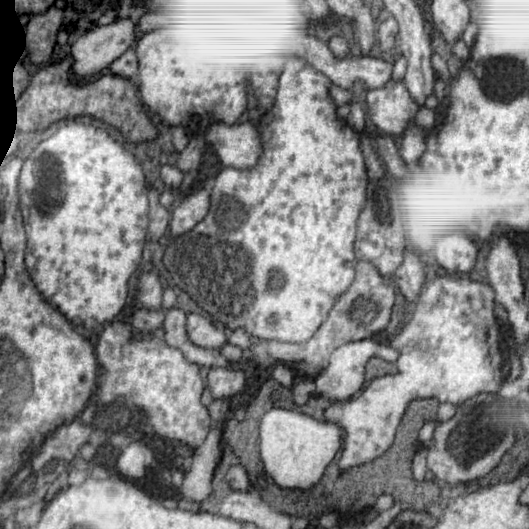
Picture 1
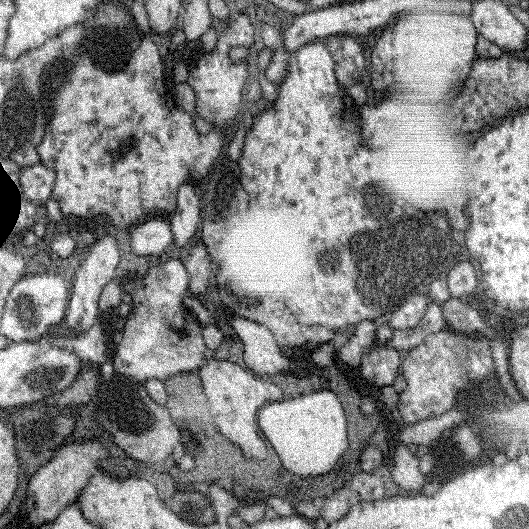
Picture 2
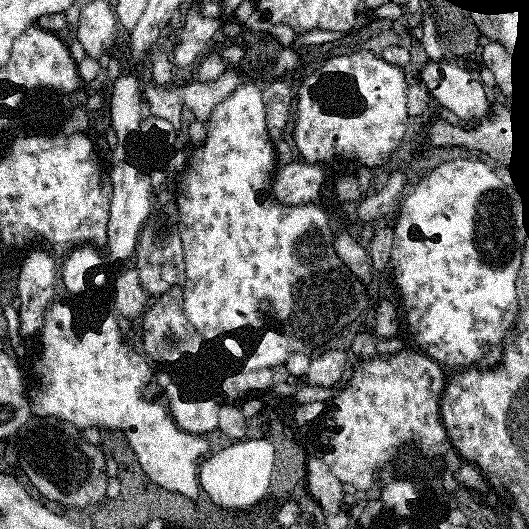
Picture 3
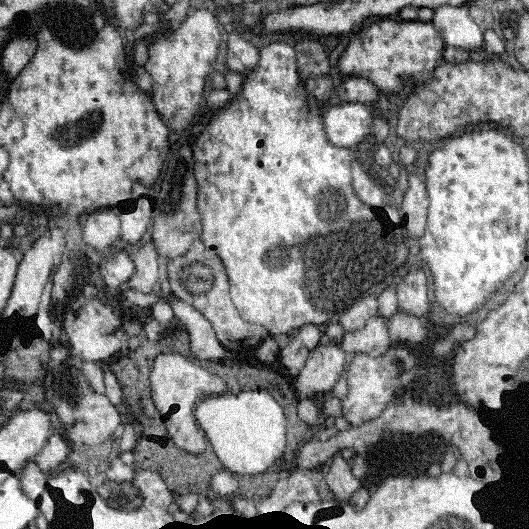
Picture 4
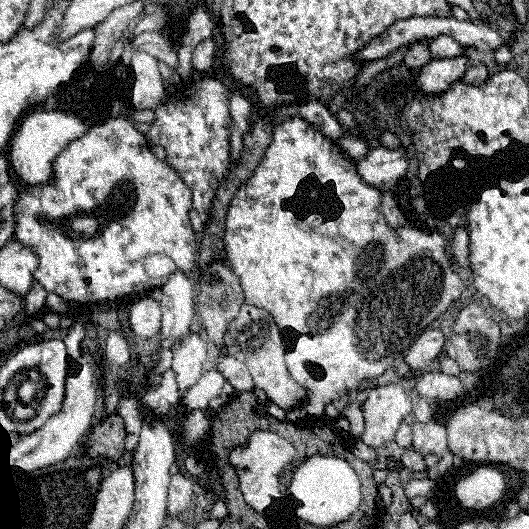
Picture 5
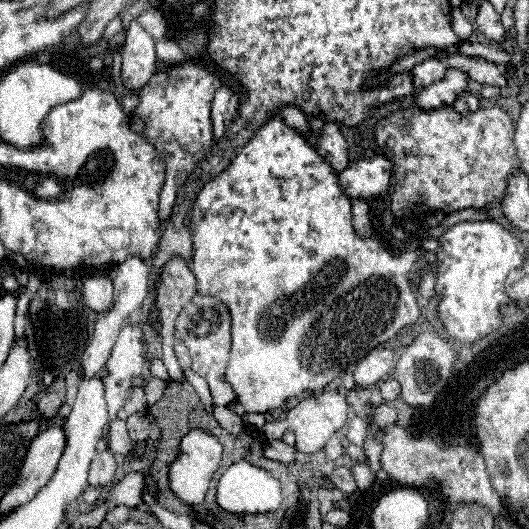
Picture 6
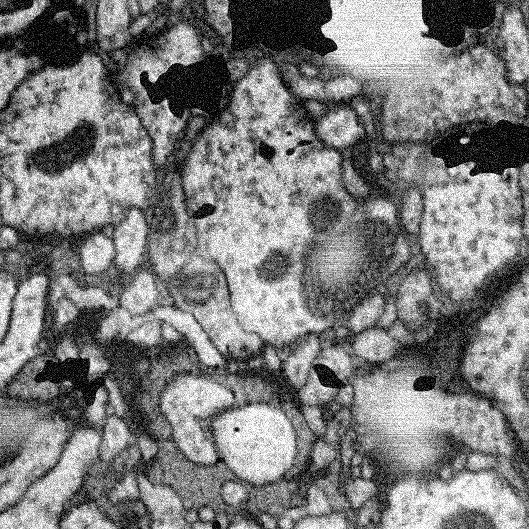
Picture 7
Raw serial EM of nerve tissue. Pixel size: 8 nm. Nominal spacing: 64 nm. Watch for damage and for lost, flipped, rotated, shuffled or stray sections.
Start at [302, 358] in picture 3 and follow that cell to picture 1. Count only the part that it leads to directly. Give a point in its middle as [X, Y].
[240, 339]

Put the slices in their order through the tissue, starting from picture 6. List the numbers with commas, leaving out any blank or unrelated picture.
6, 5, 7, 4, 2, 1, 3

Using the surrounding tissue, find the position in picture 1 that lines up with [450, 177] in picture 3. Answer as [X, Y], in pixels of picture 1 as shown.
[93, 140]

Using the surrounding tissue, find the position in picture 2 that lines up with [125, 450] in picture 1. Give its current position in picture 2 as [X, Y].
[478, 434]

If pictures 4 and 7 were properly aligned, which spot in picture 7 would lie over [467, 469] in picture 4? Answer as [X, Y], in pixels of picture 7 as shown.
[477, 463]

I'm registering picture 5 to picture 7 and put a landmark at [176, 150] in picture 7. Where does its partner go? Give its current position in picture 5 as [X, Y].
[215, 203]

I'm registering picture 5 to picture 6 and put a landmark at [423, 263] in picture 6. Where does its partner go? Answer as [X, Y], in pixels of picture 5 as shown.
[461, 238]

